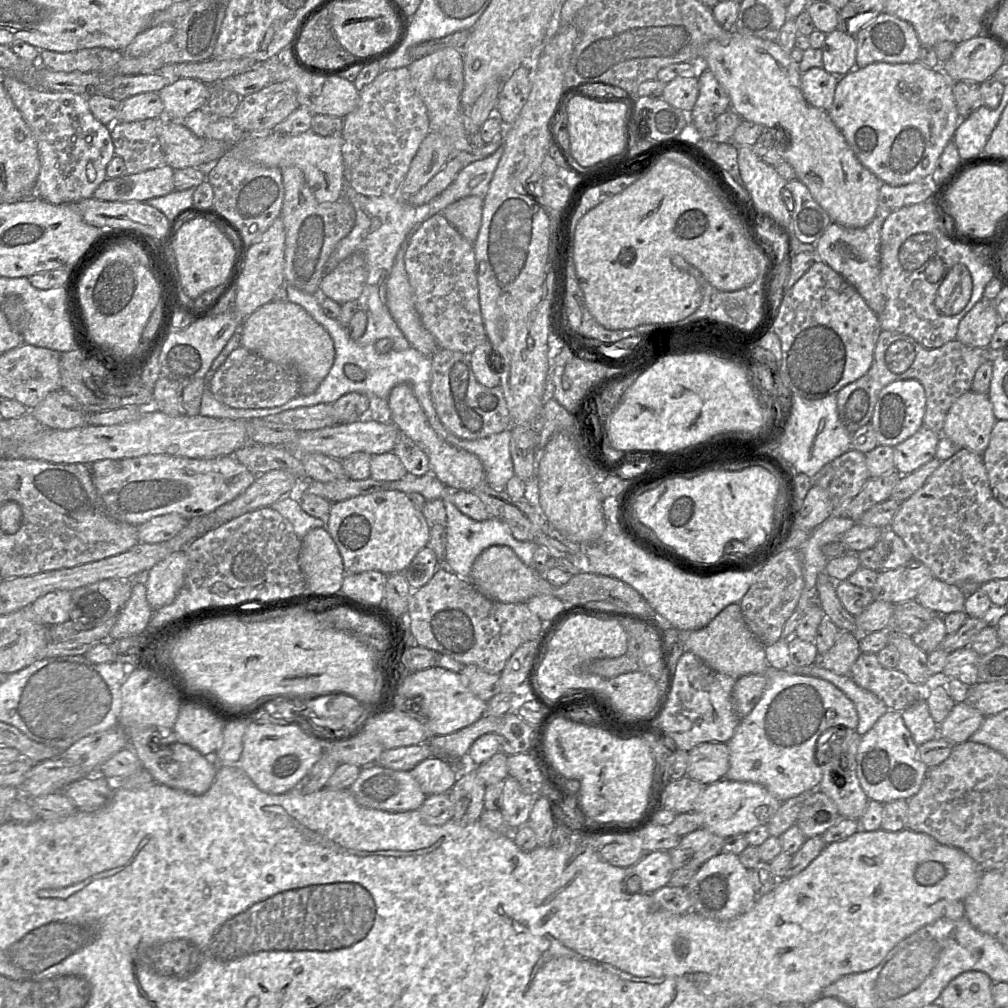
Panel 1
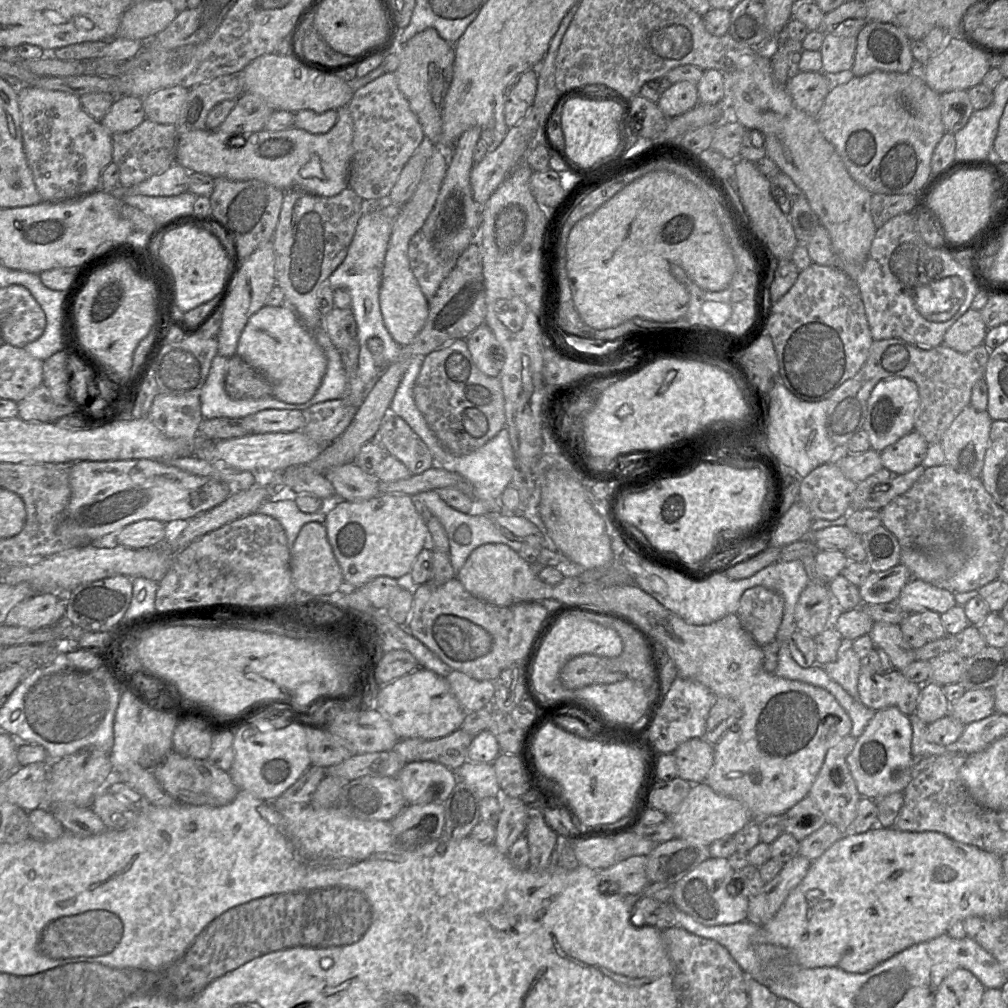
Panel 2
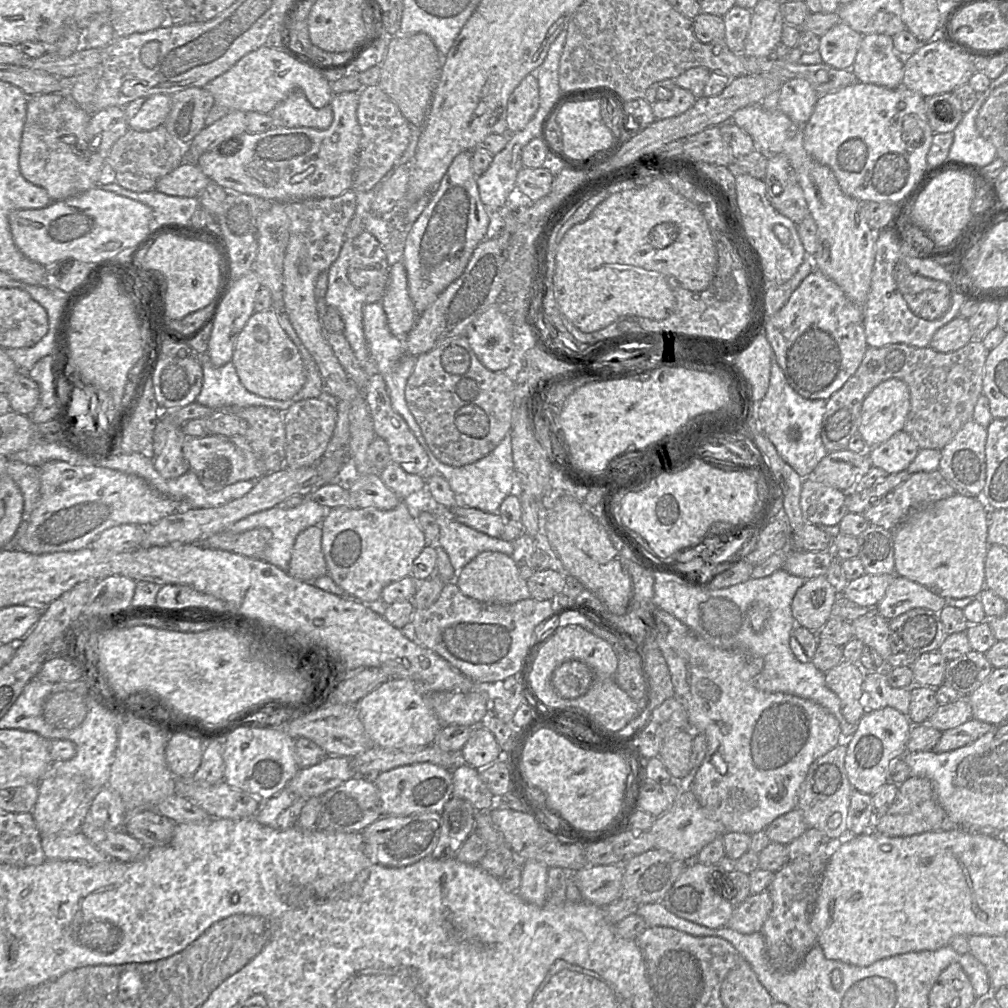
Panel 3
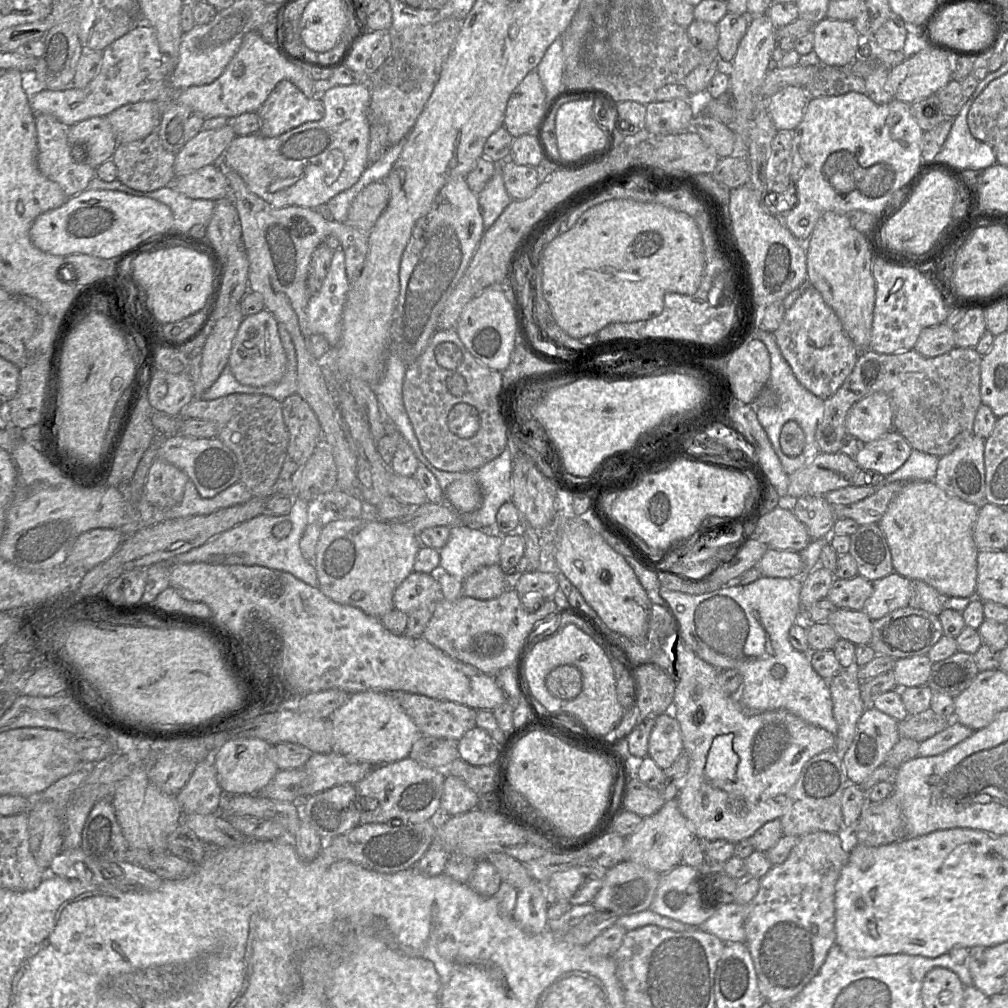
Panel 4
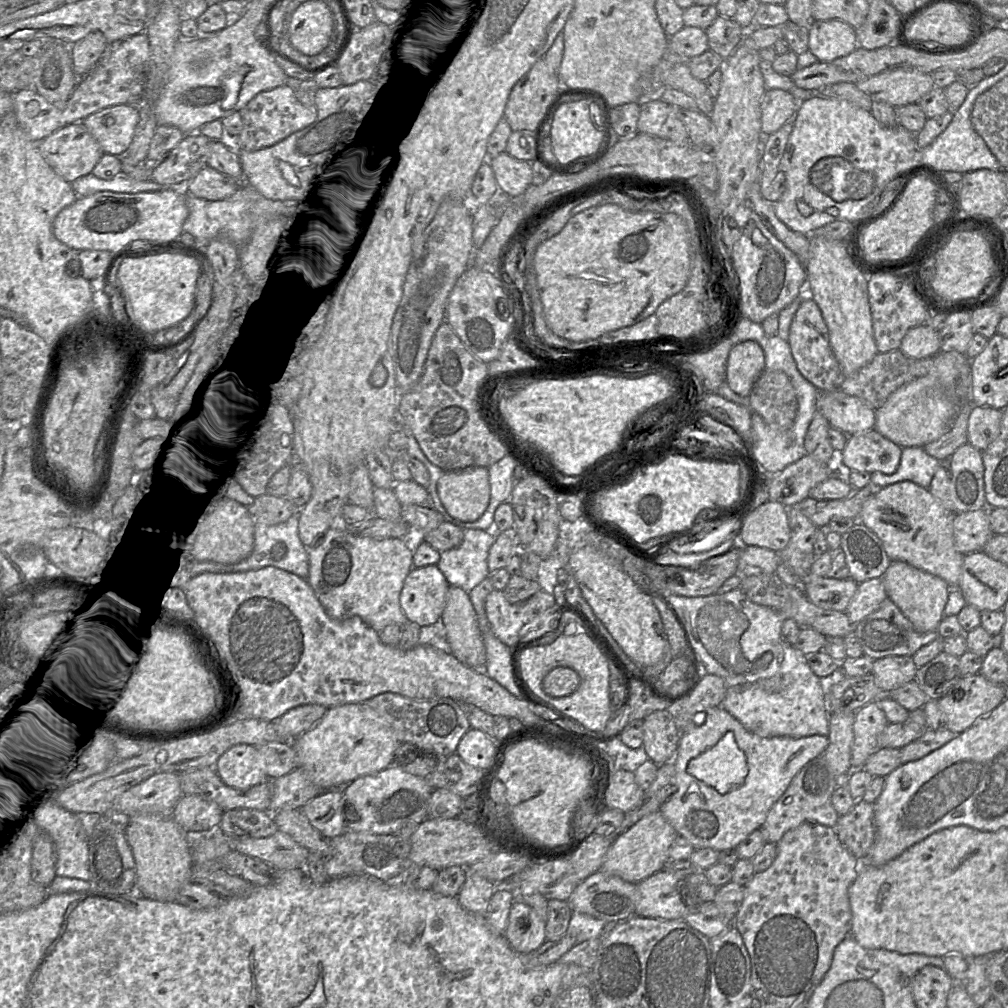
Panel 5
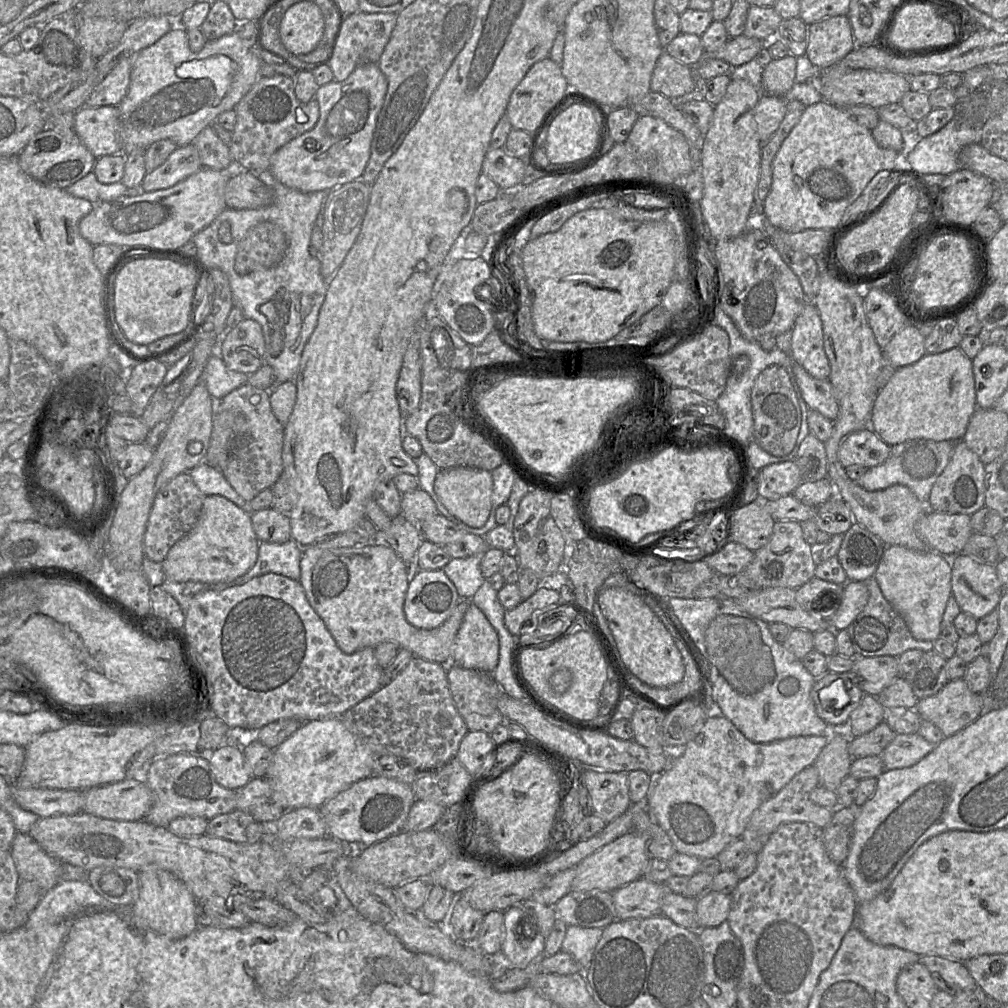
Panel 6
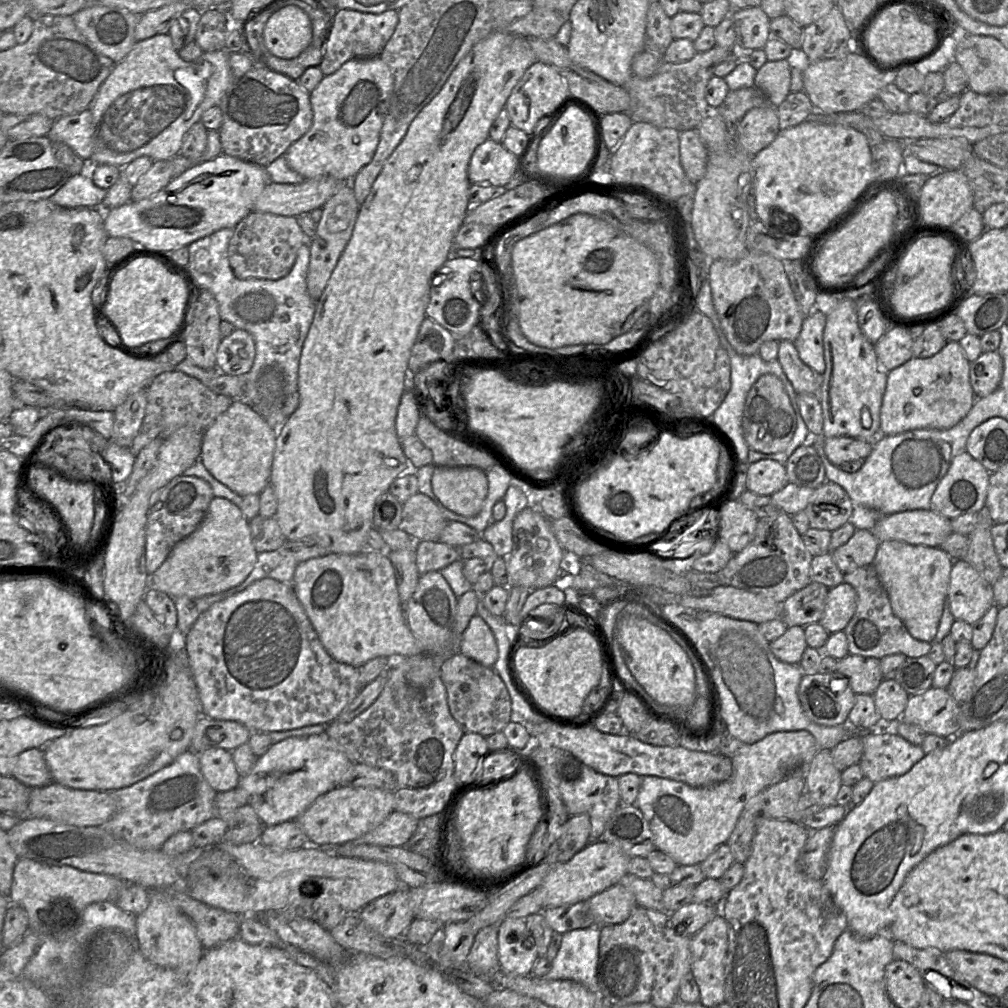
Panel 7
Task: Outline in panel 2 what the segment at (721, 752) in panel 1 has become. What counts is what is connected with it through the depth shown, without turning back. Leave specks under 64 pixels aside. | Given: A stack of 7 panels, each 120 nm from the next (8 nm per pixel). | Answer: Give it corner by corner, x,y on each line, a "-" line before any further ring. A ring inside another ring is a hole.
692,738
681,743
673,752
678,777
691,785
705,782
714,762
714,745
703,738

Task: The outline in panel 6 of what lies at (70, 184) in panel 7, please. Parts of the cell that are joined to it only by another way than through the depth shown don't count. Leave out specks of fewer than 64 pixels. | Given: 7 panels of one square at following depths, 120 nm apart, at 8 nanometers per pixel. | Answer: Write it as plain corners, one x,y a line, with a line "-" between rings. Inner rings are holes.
93,170
86,176
65,189
69,194
89,200
94,205
115,200
120,196
143,193
141,188
129,189
121,181
112,184
103,184
98,181

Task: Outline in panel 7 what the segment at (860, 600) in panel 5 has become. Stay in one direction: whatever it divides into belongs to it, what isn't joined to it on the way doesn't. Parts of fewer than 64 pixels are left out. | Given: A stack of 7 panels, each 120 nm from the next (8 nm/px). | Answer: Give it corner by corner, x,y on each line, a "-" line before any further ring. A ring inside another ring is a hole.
841,583
830,588
826,606
819,624
829,634
843,631
855,613
857,594
848,583

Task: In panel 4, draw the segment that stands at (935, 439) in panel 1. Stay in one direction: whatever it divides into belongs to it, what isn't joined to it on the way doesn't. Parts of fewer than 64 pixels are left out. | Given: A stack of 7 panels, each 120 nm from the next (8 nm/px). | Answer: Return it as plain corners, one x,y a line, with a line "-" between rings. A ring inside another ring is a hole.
891,430
879,439
865,443
854,459
859,469
887,476
907,461
911,451
906,439
896,430

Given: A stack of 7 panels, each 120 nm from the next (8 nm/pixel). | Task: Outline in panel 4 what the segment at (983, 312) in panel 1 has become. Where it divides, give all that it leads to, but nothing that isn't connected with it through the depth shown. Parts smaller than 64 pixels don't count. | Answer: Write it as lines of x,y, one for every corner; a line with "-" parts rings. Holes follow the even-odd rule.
942,323
924,328
914,346
920,355
926,358
940,356
952,350
955,345
954,330

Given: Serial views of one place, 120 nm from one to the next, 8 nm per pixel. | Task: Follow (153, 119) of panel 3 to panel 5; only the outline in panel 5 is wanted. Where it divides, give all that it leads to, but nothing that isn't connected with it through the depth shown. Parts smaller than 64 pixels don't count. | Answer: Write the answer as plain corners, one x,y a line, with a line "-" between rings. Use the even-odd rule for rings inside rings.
122,104
104,108
79,122
83,122
104,154
121,159
133,141
139,121
139,108

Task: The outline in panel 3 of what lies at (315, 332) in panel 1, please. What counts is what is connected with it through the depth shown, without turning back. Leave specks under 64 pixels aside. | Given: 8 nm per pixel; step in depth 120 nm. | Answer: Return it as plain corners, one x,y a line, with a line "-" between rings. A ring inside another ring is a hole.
273,308
250,316
236,339
231,361
242,385
264,398
291,399
306,380
300,353
280,326
279,312

